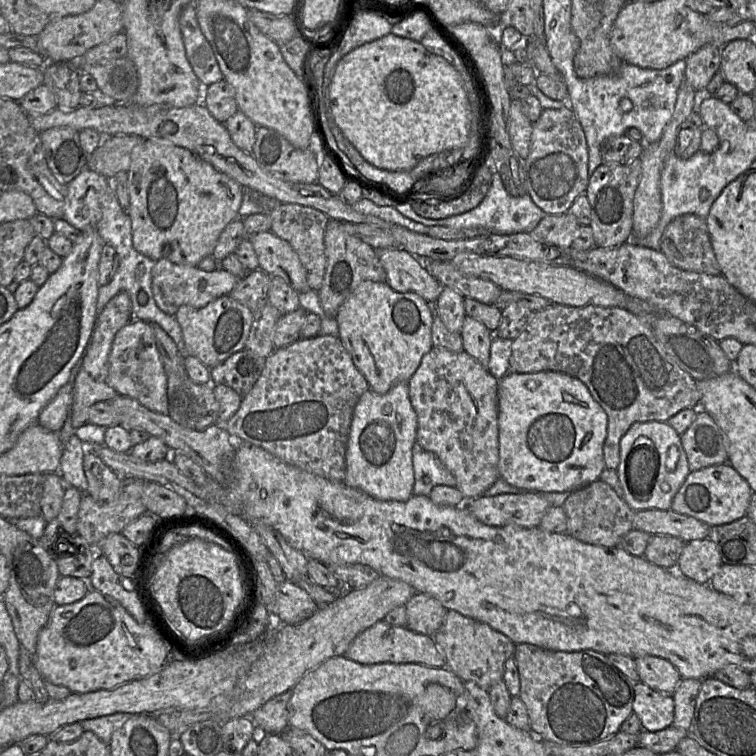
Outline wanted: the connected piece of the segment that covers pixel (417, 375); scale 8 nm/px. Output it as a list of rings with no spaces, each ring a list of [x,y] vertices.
[[[433,347],[408,381],[409,398],[417,415],[416,442],[433,453],[456,479],[466,501],[483,496],[499,479],[498,382],[488,370],[465,351],[451,352]]]

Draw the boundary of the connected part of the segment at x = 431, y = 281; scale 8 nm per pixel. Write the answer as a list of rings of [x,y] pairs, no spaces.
[[[399,247],[376,251],[390,288],[399,293],[416,293],[431,305],[437,301],[443,286],[426,270],[419,258]]]

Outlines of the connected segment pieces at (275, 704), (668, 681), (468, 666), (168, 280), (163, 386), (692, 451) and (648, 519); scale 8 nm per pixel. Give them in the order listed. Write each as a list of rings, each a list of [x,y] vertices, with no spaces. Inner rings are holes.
[[[289,690],[270,699],[251,715],[260,733],[281,735],[289,728],[288,703],[291,697],[292,691]]]
[[[641,656],[635,664],[640,682],[662,693],[673,694],[682,679],[676,667],[661,657]]]
[[[447,610],[443,624],[433,638],[445,657],[446,667],[464,682],[473,681],[487,692],[502,680],[505,662],[514,656],[516,646],[507,636],[488,624],[454,610]]]
[[[166,259],[157,261],[152,269],[155,302],[162,311],[173,316],[182,305],[200,309],[211,301],[230,294],[239,280],[240,278],[223,269],[207,272],[196,266],[179,265]]]
[[[133,319],[121,328],[114,337],[108,361],[107,384],[110,387],[154,412],[167,414],[167,376],[150,323]]]
[[[701,406],[691,425],[680,437],[691,471],[728,462],[725,436]]]
[[[671,509],[635,511],[633,529],[650,535],[671,535],[684,542],[707,538],[711,526],[697,518],[677,513]]]

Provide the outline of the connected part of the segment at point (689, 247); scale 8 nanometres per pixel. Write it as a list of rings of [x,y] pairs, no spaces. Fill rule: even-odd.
[[[687,213],[672,219],[663,231],[659,250],[673,266],[681,270],[721,275],[706,221],[697,215]]]

